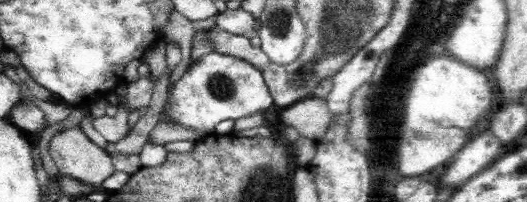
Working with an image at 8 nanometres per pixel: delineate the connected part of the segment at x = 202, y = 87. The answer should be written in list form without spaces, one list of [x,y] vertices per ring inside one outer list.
[[[211,50],[200,55],[172,85],[166,100],[166,114],[174,118],[175,124],[193,128],[201,137],[206,137],[215,133],[215,126],[219,122],[262,113],[271,108],[273,102],[274,98],[267,89],[261,71],[256,70],[247,60]]]

